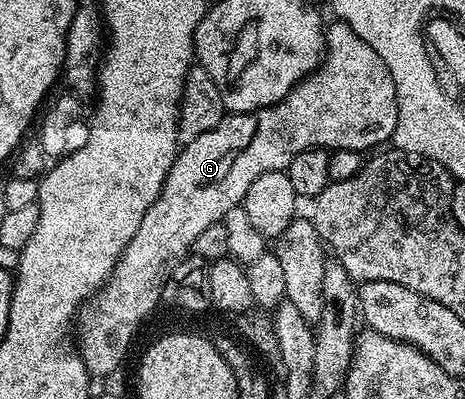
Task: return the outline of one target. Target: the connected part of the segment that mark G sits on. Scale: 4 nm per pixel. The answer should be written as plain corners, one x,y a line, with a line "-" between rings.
340,21
328,24
325,33
325,54
321,65
297,83
287,97
275,105
264,107
262,111
229,113
209,132
199,133
199,137
188,140
178,150
175,161
165,178
159,197
143,213
135,237
119,257
113,275
105,286
85,300
75,316
75,331
81,334
79,354
90,376
109,375
125,359
141,322
162,302
161,294
167,277
190,254
195,245
195,237
207,229
207,225
220,223
231,209
242,206
247,189
263,173
285,171
295,157
305,150
326,148
353,150
365,153
368,147
380,148
392,140
397,124
397,94
395,81
391,81
391,69
383,65
383,57
356,35
349,26

